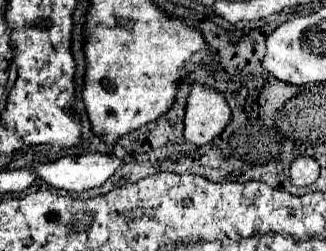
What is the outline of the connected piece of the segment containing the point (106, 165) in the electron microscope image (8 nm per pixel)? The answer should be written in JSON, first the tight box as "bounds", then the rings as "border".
{"bounds":[29,153,121,193],"border":[[[87,153],[77,157],[65,155],[51,163],[31,163],[29,169],[51,187],[81,193],[85,189],[103,185],[119,165],[121,159],[115,155]]]}

